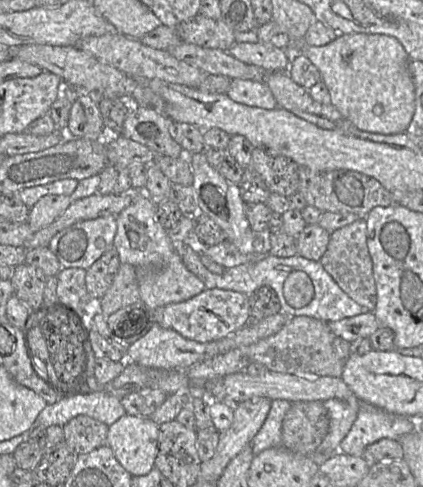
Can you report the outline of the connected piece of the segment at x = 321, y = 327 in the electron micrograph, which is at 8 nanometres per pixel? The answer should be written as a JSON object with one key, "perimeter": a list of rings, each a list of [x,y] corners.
{"perimeter":[[[295,316],[275,334],[244,347],[252,363],[263,364],[268,371],[296,376],[341,377],[351,354],[350,343],[337,336],[328,323],[308,316]]]}

